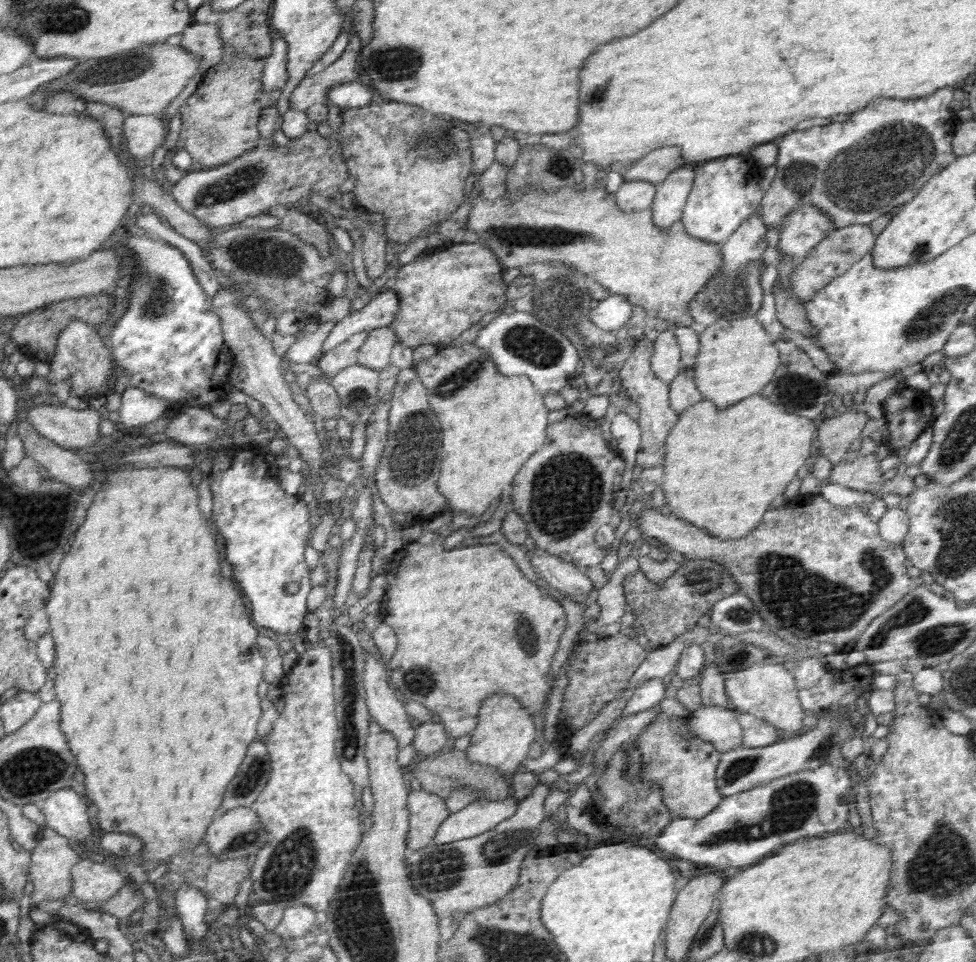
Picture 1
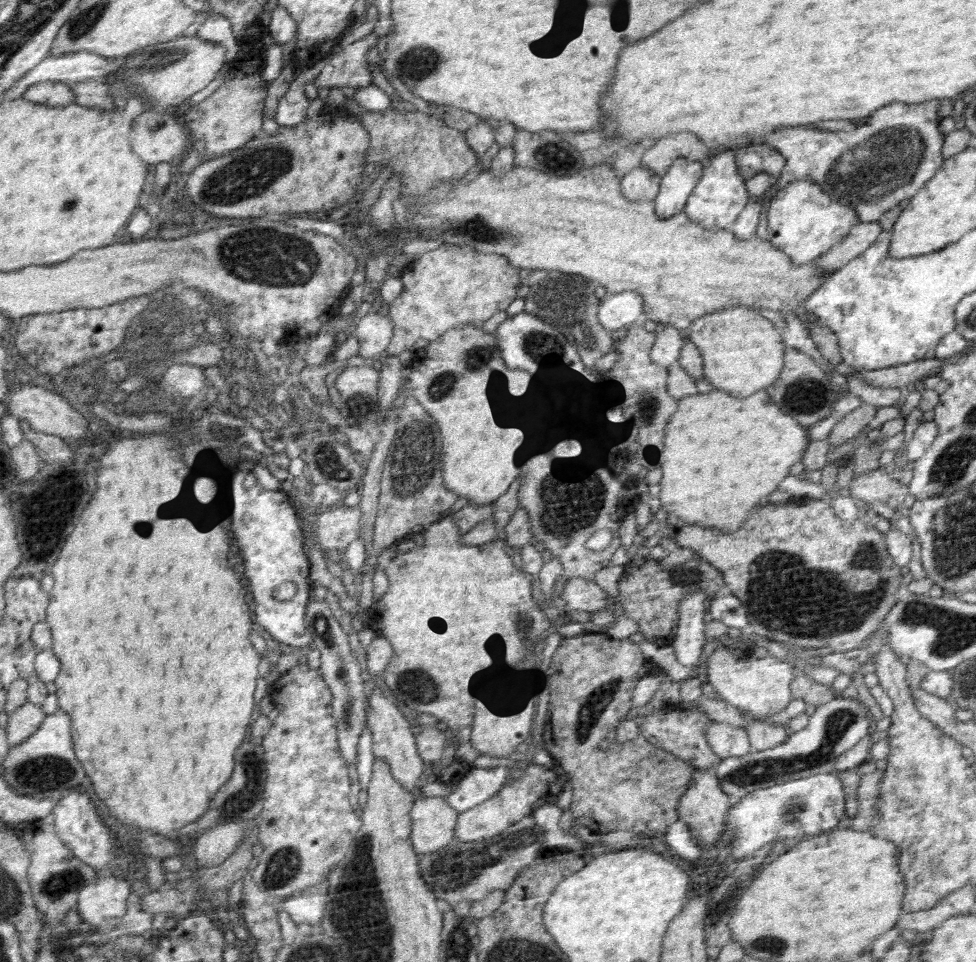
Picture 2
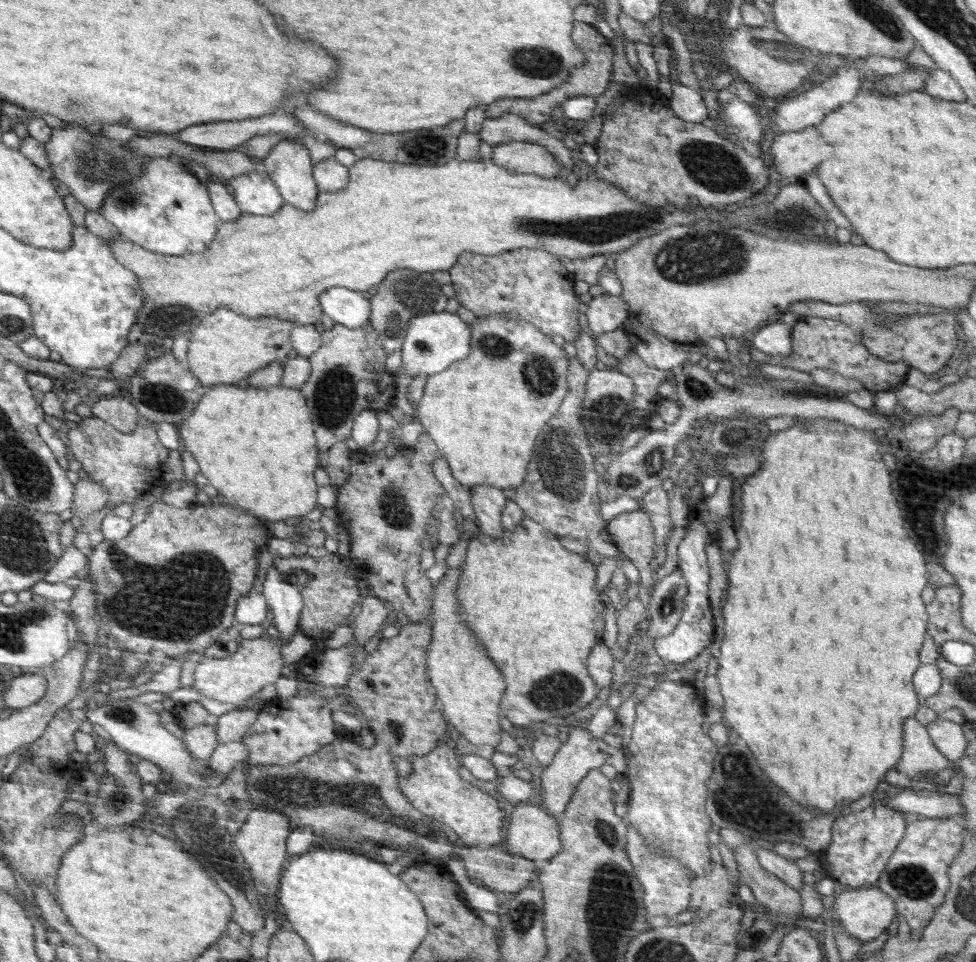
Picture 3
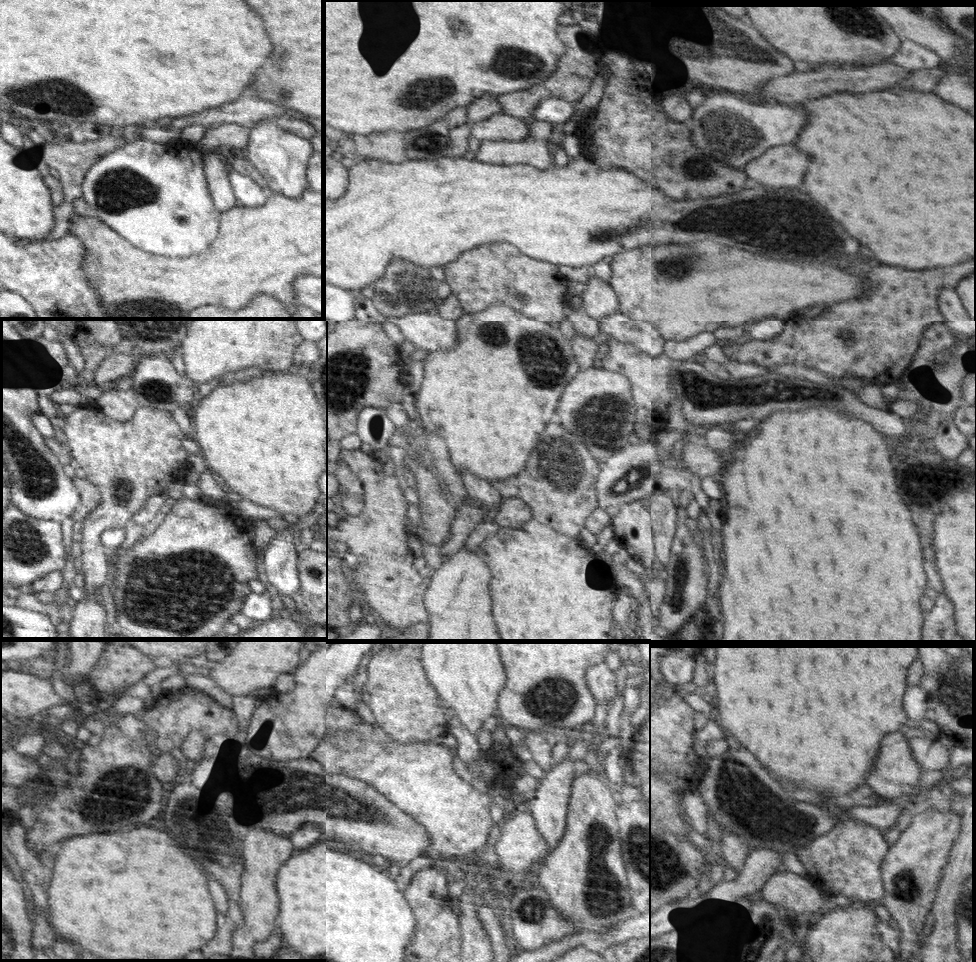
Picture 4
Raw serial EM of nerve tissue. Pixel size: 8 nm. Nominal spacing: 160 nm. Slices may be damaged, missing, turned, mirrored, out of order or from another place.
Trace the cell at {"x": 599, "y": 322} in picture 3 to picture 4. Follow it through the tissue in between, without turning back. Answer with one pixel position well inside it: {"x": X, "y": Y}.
{"x": 599, "y": 300}

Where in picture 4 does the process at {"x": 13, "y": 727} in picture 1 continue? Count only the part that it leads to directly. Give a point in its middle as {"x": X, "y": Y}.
{"x": 931, "y": 755}

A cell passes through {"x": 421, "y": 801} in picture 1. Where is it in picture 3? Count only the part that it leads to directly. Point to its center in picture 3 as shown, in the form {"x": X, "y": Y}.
{"x": 533, "y": 833}

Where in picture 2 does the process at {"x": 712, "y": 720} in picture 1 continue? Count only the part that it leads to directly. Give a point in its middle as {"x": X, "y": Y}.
{"x": 726, "y": 741}

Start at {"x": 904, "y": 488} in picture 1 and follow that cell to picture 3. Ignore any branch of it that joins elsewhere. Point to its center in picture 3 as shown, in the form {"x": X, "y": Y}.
{"x": 91, "y": 497}

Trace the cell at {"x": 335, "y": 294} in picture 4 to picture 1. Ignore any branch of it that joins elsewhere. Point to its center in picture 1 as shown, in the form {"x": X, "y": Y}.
{"x": 613, "y": 312}

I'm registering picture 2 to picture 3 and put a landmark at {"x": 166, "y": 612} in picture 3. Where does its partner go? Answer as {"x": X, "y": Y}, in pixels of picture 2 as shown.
{"x": 809, "y": 612}

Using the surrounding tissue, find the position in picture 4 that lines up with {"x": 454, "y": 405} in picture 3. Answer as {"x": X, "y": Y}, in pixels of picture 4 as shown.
{"x": 456, "y": 402}

